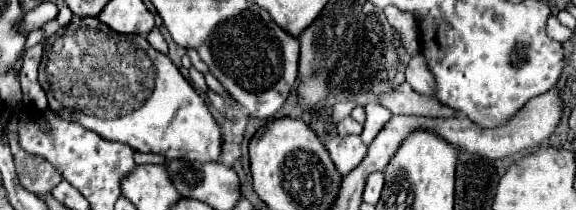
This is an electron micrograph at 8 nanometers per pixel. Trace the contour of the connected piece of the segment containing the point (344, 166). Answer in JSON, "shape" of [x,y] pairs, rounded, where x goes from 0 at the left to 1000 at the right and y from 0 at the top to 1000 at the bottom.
{"shape":[[[578,643],[564,662],[564,700],[592,833],[602,833],[606,814],[613,814],[637,729],[637,690],[630,690],[623,643],[606,643],[606,652]]]}

